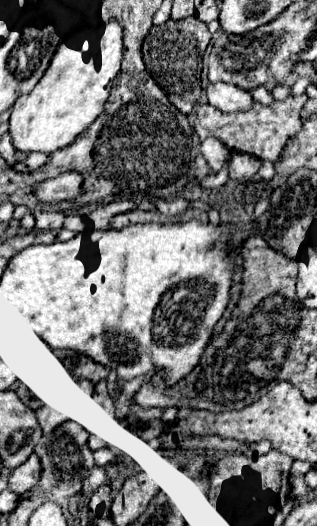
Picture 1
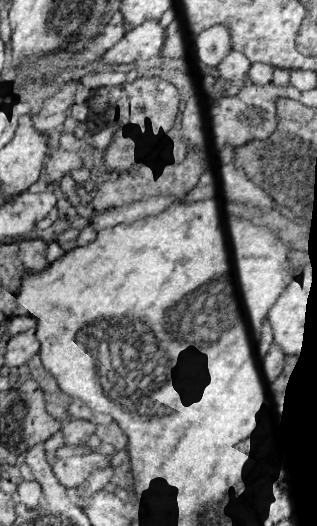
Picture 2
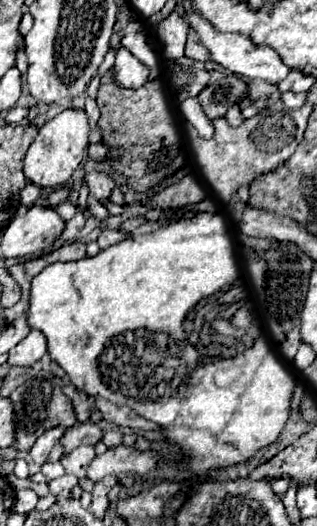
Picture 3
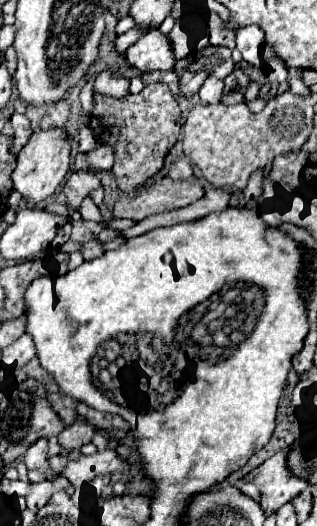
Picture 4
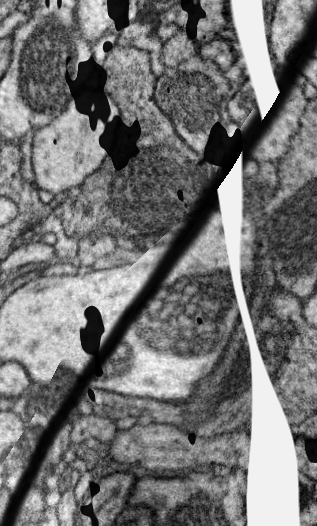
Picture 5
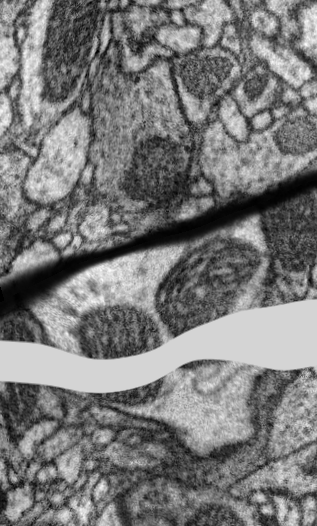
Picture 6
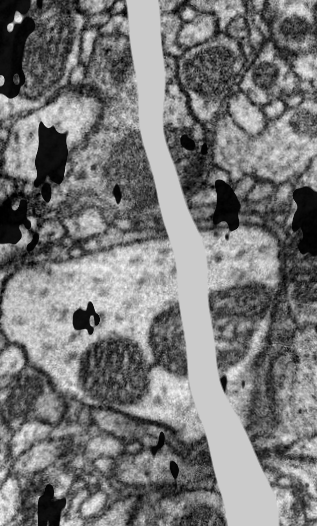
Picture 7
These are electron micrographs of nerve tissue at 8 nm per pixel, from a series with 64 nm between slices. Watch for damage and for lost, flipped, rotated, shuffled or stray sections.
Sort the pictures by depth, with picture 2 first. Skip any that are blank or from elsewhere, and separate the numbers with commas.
2, 4, 3, 6, 7, 5, 1

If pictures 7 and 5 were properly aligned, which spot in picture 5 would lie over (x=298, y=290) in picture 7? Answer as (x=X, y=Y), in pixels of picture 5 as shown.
(x=289, y=273)

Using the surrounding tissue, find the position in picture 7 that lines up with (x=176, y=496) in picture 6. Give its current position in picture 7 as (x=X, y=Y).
(x=169, y=503)

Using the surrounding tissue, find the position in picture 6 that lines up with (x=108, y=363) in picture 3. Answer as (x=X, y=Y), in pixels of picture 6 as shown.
(x=92, y=336)

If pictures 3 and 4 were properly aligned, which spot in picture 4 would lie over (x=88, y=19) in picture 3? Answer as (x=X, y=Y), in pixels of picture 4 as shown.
(x=78, y=24)

